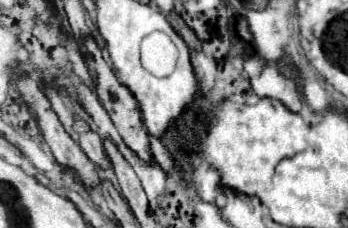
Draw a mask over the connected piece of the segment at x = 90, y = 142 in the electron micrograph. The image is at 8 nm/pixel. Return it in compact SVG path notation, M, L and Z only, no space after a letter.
M74 118L74 128L76 132L80 134L80 148L84 150L84 154L96 164L100 166L102 170L110 168L110 160L104 152L104 146L102 146L102 140L98 138L96 132L90 130L90 126L86 122L82 122L80 118Z

